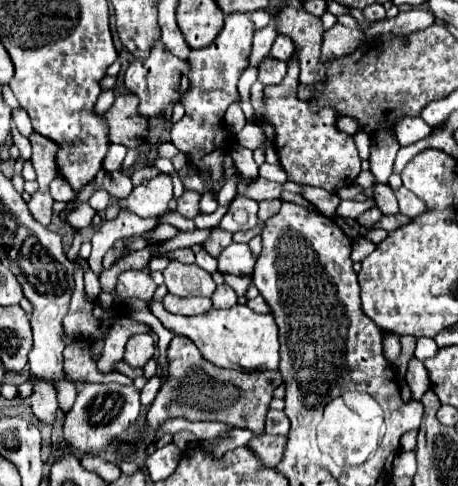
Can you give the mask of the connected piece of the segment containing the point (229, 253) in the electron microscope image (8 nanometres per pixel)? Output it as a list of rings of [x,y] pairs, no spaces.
[[[233,242],[221,252],[217,262],[219,262],[217,270],[221,270],[221,272],[229,272],[235,276],[249,276],[254,270],[255,256],[251,254],[247,244]]]

